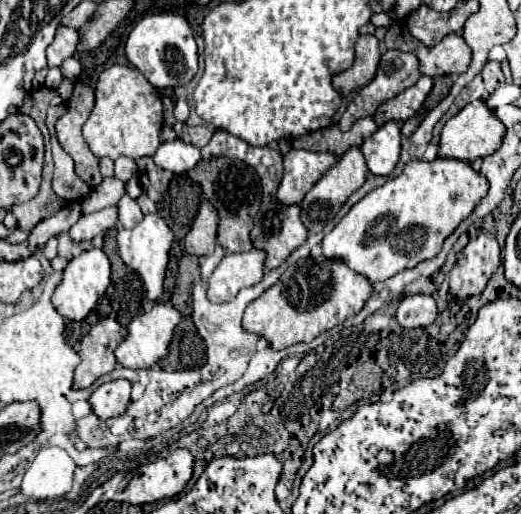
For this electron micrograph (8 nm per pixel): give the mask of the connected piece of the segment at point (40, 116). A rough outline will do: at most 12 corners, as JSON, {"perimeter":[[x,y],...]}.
{"perimeter":[[41,87],[21,107],[43,133],[53,89]]}

